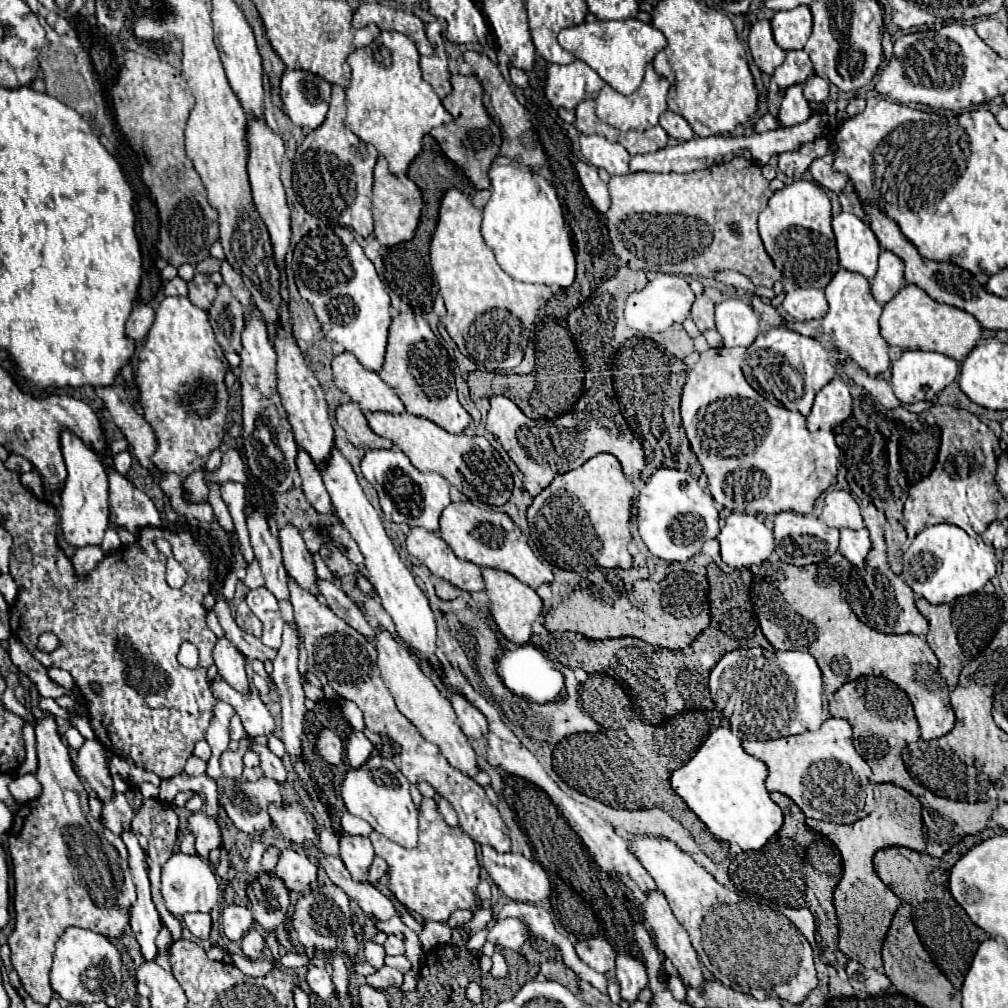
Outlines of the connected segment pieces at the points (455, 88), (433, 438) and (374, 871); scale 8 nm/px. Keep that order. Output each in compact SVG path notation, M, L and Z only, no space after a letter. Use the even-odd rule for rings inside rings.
M452 75L450 81L452 81L452 93L442 103L452 113L454 121L450 125L444 125L442 129L432 131L430 135L440 143L446 157L466 173L466 177L474 183L476 189L490 189L488 167L500 151L500 143L502 143L500 129L490 119L490 115L482 103L484 91L482 91L482 85L478 83L478 79L474 75L472 77Z
M368 413L366 415L368 419L368 425L372 427L372 431L384 439L390 439L394 445L398 445L400 451L404 451L408 455L408 459L412 461L412 465L422 471L422 473L438 473L442 475L450 485L458 487L462 493L470 493L470 483L464 479L464 475L458 471L456 467L456 461L454 457L460 457L460 451L466 451L468 443L470 447L478 447L480 451L494 451L494 447L480 439L480 437L466 437L466 435L452 435L452 433L446 433L442 431L438 425L434 425L432 421L428 419L422 419L422 417L416 417L416 415L408 415L408 413L402 413L402 415L392 415L392 413Z
M374 857L374 861L372 861L372 865L370 865L370 869L368 869L368 881L372 883L372 885L376 885L376 881L382 877L382 875L386 875L386 861L382 861L382 857Z

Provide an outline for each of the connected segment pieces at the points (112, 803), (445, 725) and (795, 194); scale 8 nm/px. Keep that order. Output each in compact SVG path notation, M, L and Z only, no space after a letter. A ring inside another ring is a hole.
M116 791L114 797L110 797L110 801L102 803L100 823L106 825L116 835L120 835L122 829L130 829L132 817L134 817L134 809L128 805L124 793Z
M378 631L374 637L374 643L376 643L376 651L378 651L376 661L380 667L382 679L384 679L386 687L392 691L400 713L406 715L418 727L418 731L424 739L428 739L440 747L440 753L448 759L448 763L452 767L460 769L468 777L474 777L478 771L476 753L470 747L466 735L460 731L460 727L456 723L456 713L454 713L450 701L440 695L440 691L434 687L434 683L420 669L418 661L410 655L410 651L400 641L396 641L396 637L392 633Z
M798 179L770 197L766 209L758 217L758 231L770 259L782 261L784 279L796 281L800 287L816 289L824 289L830 283L840 269L830 221L830 199L826 191L812 181Z

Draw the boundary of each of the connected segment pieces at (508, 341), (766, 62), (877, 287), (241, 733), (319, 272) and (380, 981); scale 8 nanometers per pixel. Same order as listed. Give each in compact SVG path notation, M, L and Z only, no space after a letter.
M450 189L442 199L438 227L436 227L436 233L432 235L430 243L433 277L437 279L440 295L446 303L444 327L446 327L448 335L452 337L452 341L462 351L462 355L470 357L478 367L482 367L486 371L512 369L522 361L526 343L528 343L528 337L524 337L524 335L528 335L528 331L526 331L522 319L534 319L536 313L552 297L552 291L546 285L518 283L510 275L506 275L498 267L490 247L484 243L484 237L480 235L480 225L482 225L482 209L476 209L462 191Z
M768 19L756 21L752 25L748 45L750 45L750 53L754 57L754 63L768 75L772 75L774 69L778 65L782 65L782 61L786 57L786 51L782 47L778 47L772 37L772 29L770 29Z
M886 249L882 250L878 259L878 273L872 279L872 295L884 305L888 303L900 289L904 287L904 265L902 259Z
M234 715L232 719L230 719L230 725L228 725L228 731L230 731L230 739L242 739L242 737L248 737L246 735L246 731L244 731L244 727L242 727L242 723L238 721L238 715Z
M312 227L294 249L294 279L296 287L306 299L322 325L322 331L332 341L344 345L344 349L368 369L378 373L384 365L384 351L390 327L390 295L380 281L374 263L364 255L354 235L340 227L340 235L334 227Z
M384 965L382 969L378 969L374 975L366 977L368 985L376 987L376 989L384 989L384 987L400 987L404 981L404 975L398 969L392 969L388 965Z

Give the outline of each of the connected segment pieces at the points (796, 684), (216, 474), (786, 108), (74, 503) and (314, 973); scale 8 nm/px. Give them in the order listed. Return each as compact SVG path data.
M762 647L724 653L710 671L710 697L716 711L730 723L730 731L752 741L770 741L822 725L822 673L806 651L768 651Z
M228 449L222 457L220 469L206 471L206 479L208 481L218 481L218 483L234 481L234 483L242 483L244 487L250 487L246 465L244 465L244 461L242 461L242 457L236 449Z
M804 83L790 85L790 87L784 91L782 105L780 105L780 113L778 113L778 121L780 121L782 127L798 125L798 123L810 119L812 109L810 109L808 101L804 99L802 91L804 91Z
M62 433L62 455L68 469L68 479L62 489L60 503L60 525L64 531L64 539L72 547L100 545L104 539L104 531L108 529L108 473L102 465L98 453L84 445L74 433Z
M308 969L308 977L306 977L310 989L314 991L314 995L322 1001L330 1001L334 997L334 983L328 975L326 969Z

